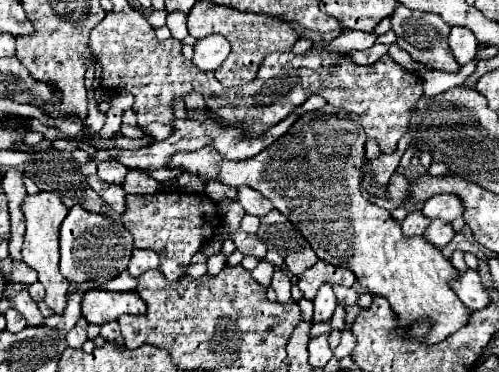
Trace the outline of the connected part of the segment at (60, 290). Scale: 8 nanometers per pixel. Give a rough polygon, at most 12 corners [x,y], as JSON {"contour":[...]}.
{"contour":[[56,194],[22,202],[22,262],[38,272],[44,302],[66,308],[58,228],[68,212]]}

